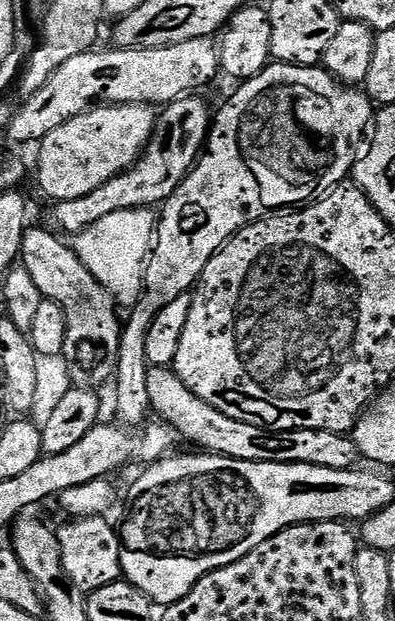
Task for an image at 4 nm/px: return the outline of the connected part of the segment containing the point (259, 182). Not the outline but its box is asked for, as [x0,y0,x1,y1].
[113,62,373,427]

